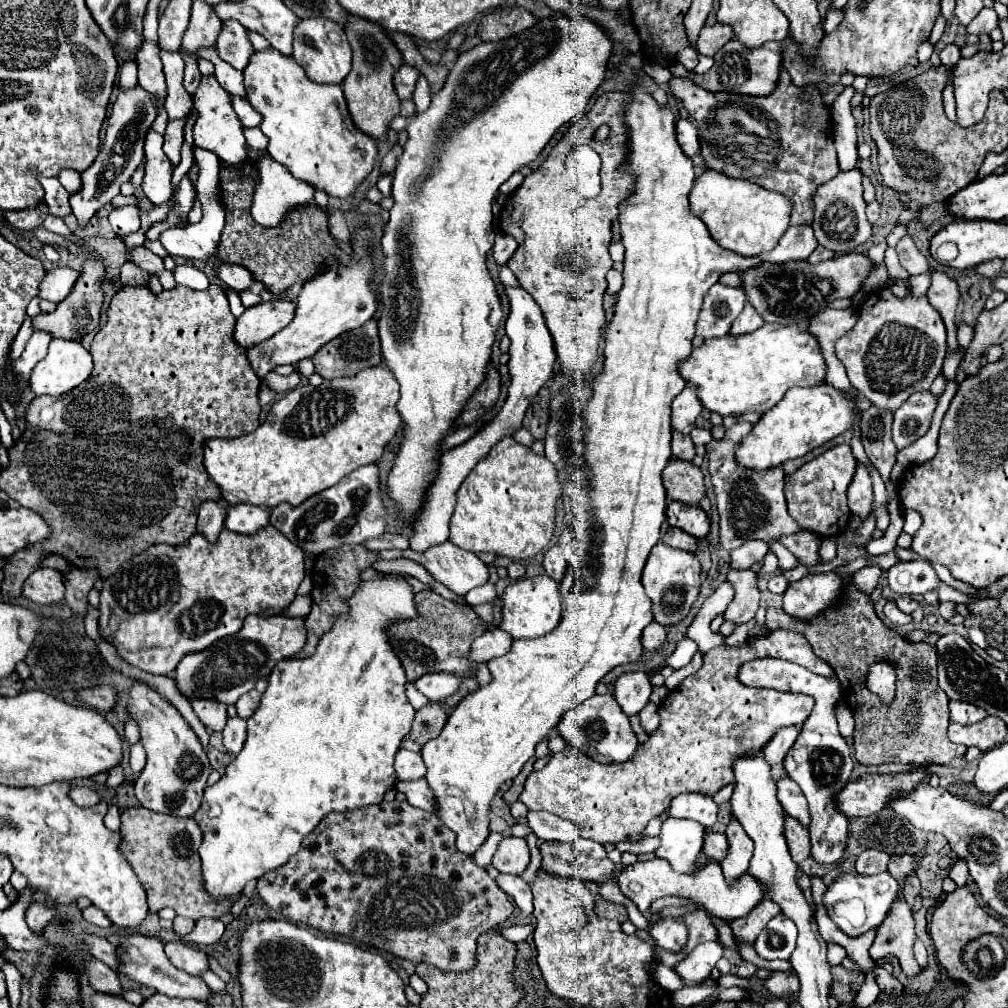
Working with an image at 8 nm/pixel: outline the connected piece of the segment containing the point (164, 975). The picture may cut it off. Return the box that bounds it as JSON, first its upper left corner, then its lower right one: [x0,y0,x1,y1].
[118,935,212,1001]

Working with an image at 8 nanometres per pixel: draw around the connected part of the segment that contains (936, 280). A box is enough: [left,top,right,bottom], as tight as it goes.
[928,271,958,353]

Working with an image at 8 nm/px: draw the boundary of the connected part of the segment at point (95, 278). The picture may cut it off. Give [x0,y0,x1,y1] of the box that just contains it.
[32,259,104,341]

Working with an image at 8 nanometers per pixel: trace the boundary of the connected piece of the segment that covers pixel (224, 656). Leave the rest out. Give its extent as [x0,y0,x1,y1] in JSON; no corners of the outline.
[176,617,306,705]

